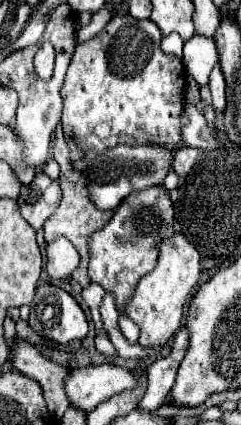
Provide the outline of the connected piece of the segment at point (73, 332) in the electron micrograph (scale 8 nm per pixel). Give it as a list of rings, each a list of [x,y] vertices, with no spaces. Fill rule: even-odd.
[[[42,283],[30,305],[30,327],[46,339],[56,343],[70,343],[84,339],[88,333],[88,321],[76,299],[60,287]]]

